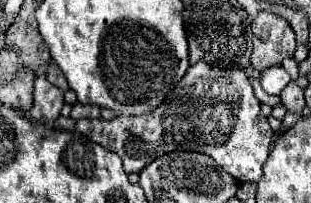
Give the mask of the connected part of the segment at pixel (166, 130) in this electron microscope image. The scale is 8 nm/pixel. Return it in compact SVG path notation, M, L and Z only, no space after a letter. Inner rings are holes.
M204 61L192 65L168 99L152 113L138 117L118 115L110 121L80 119L76 121L76 131L90 137L104 149L118 153L126 173L140 173L146 163L168 151L198 151L210 155L238 181L258 181L262 177L262 165L268 159L274 135L266 117L260 117L260 103L248 83L248 71L222 71L208 67Z

